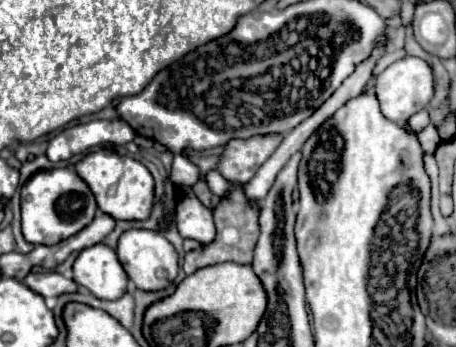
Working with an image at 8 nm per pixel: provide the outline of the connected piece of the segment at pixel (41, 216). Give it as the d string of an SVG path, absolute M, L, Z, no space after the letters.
M68 168L36 172L20 190L22 234L30 244L58 244L86 228L96 214L96 200L88 184Z

